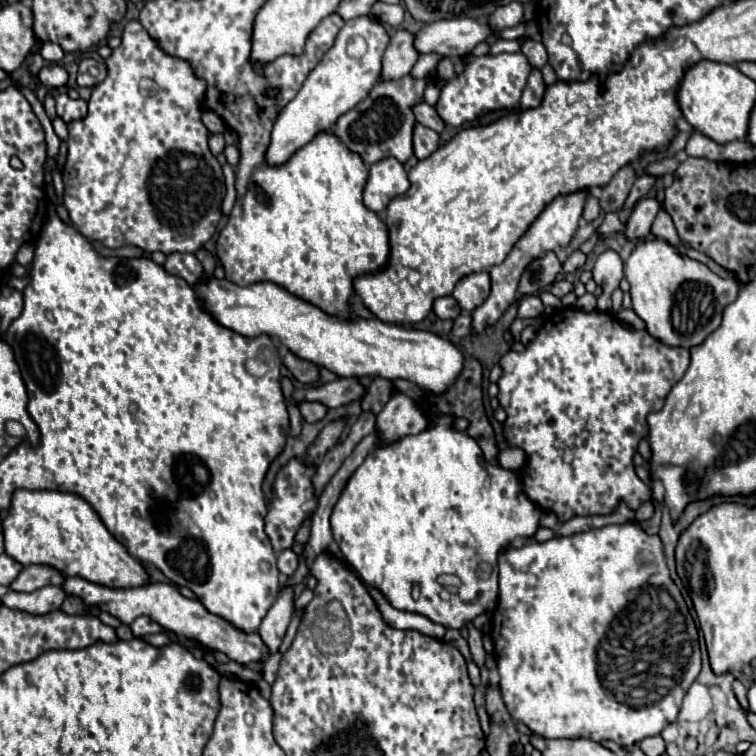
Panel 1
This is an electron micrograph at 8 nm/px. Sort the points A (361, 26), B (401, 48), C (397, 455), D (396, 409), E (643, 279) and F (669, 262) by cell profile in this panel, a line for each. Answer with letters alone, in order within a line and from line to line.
A
B
C
D
E F

